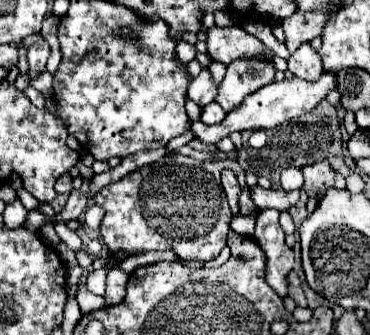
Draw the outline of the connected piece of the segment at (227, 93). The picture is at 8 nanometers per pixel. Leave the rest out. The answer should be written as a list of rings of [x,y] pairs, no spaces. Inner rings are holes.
[[[241,60],[227,66],[227,74],[219,86],[215,102],[221,104],[225,112],[241,106],[245,96],[257,92],[261,86],[273,82],[275,66],[271,60]]]

